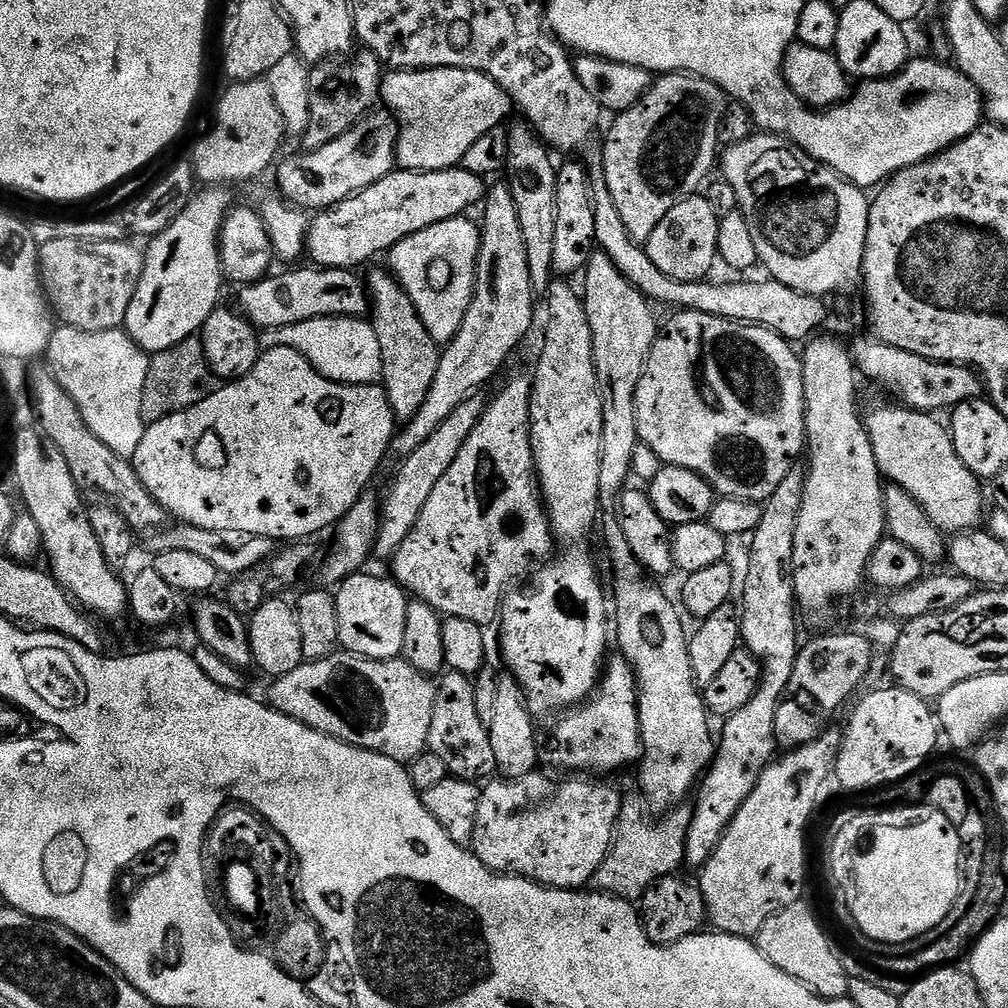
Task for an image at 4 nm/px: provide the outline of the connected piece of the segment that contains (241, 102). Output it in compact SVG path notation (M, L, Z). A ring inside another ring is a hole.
M267 79L236 82L231 87L216 108L216 129L197 142L190 157L197 181L204 186L244 184L262 175L277 163L276 155L286 141L282 110L274 102L274 90L270 90Z

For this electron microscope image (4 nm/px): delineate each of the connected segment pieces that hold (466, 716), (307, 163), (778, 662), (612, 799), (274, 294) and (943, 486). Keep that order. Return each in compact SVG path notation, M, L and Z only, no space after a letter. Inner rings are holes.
M451 670L443 673L436 689L436 702L434 704L434 718L430 724L430 734L428 735L428 748L442 762L446 762L449 777L458 780L471 780L480 782L485 779L484 775L488 771L496 768L496 759L494 758L494 746L490 746L490 728L478 718L478 702L476 701L476 686L473 677L463 676L460 672Z
M372 119L361 120L346 134L334 138L334 142L326 142L326 146L318 150L305 151L304 156L292 156L284 165L281 163L275 169L276 184L280 187L279 195L287 200L289 205L301 210L323 210L333 208L355 192L365 192L374 182L390 175L397 167L398 132L391 119Z
M797 466L782 478L782 482L774 489L774 494L763 501L762 522L758 522L756 531L751 533L752 549L748 552L748 573L742 576L742 592L744 588L744 612L739 613L740 638L743 647L752 652L756 660L762 665L761 686L754 698L738 710L738 714L727 717L723 721L724 733L719 733L718 747L715 757L708 765L708 771L702 777L699 785L698 804L694 806L690 834L687 838L687 852L684 855L684 863L690 869L703 869L704 863L712 857L712 851L718 846L718 842L724 837L724 832L730 826L734 814L746 802L746 798L758 786L758 778L768 769L778 752L776 743L776 715L780 706L780 698L783 696L790 674L794 674L794 662L796 655L800 653L801 641L796 641L796 591L792 581L792 563L794 562L794 530L798 526L798 510L802 510L802 494L804 493L803 467Z
M537 770L517 780L496 778L493 784L483 785L471 851L492 872L525 876L550 888L583 889L593 883L598 866L602 866L612 848L622 795L614 785L603 784L600 778L551 780L542 772Z
M293 267L281 276L269 274L256 284L239 289L239 311L258 330L294 326L298 322L327 320L329 318L364 318L370 312L370 293L367 283L356 277L351 268Z
M905 406L897 407L876 408L866 416L870 446L881 477L889 485L906 490L941 532L959 534L979 529L986 516L986 492L980 489L980 477L958 458L951 431L945 425L943 428L935 415Z

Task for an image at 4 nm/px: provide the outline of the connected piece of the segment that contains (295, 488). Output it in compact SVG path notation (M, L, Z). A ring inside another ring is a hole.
M278 346L277 348L270 348L261 351L258 362L254 366L254 370L250 370L250 374L246 374L241 380L233 380L231 382L225 383L223 386L217 387L211 394L205 398L202 402L198 402L198 406L194 406L190 410L182 410L178 414L173 416L167 416L162 418L158 422L147 425L144 430L144 437L142 442L138 442L138 450L132 457L130 457L134 470L138 474L138 478L142 478L142 486L146 486L146 490L150 490L150 494L154 494L154 498L158 503L164 507L165 513L173 521L189 524L190 526L198 526L202 530L242 530L245 534L250 534L251 536L265 536L271 540L277 542L283 542L283 540L288 540L284 542L304 542L307 536L316 536L319 532L324 532L331 529L333 526L340 523L340 519L344 517L351 508L353 508L357 502L360 500L361 496L365 495L368 483L372 480L372 475L380 468L380 463L384 460L384 455L389 455L392 438L396 435L398 431L398 421L395 414L392 412L392 407L388 401L388 395L383 390L383 387L379 383L375 384L339 384L333 380L327 380L322 374L318 374L314 370L314 366L310 366L310 362L302 354L298 354L298 350L290 350L286 346Z

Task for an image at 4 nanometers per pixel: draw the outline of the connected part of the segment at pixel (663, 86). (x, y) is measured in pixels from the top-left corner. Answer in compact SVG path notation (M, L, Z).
M674 72L661 75L634 107L613 119L616 121L602 143L604 177L631 240L647 242L650 234L654 234L654 226L670 214L678 201L697 195L705 187L706 181L713 175L712 167L718 164L718 126L725 107L724 91L717 84L701 76Z

